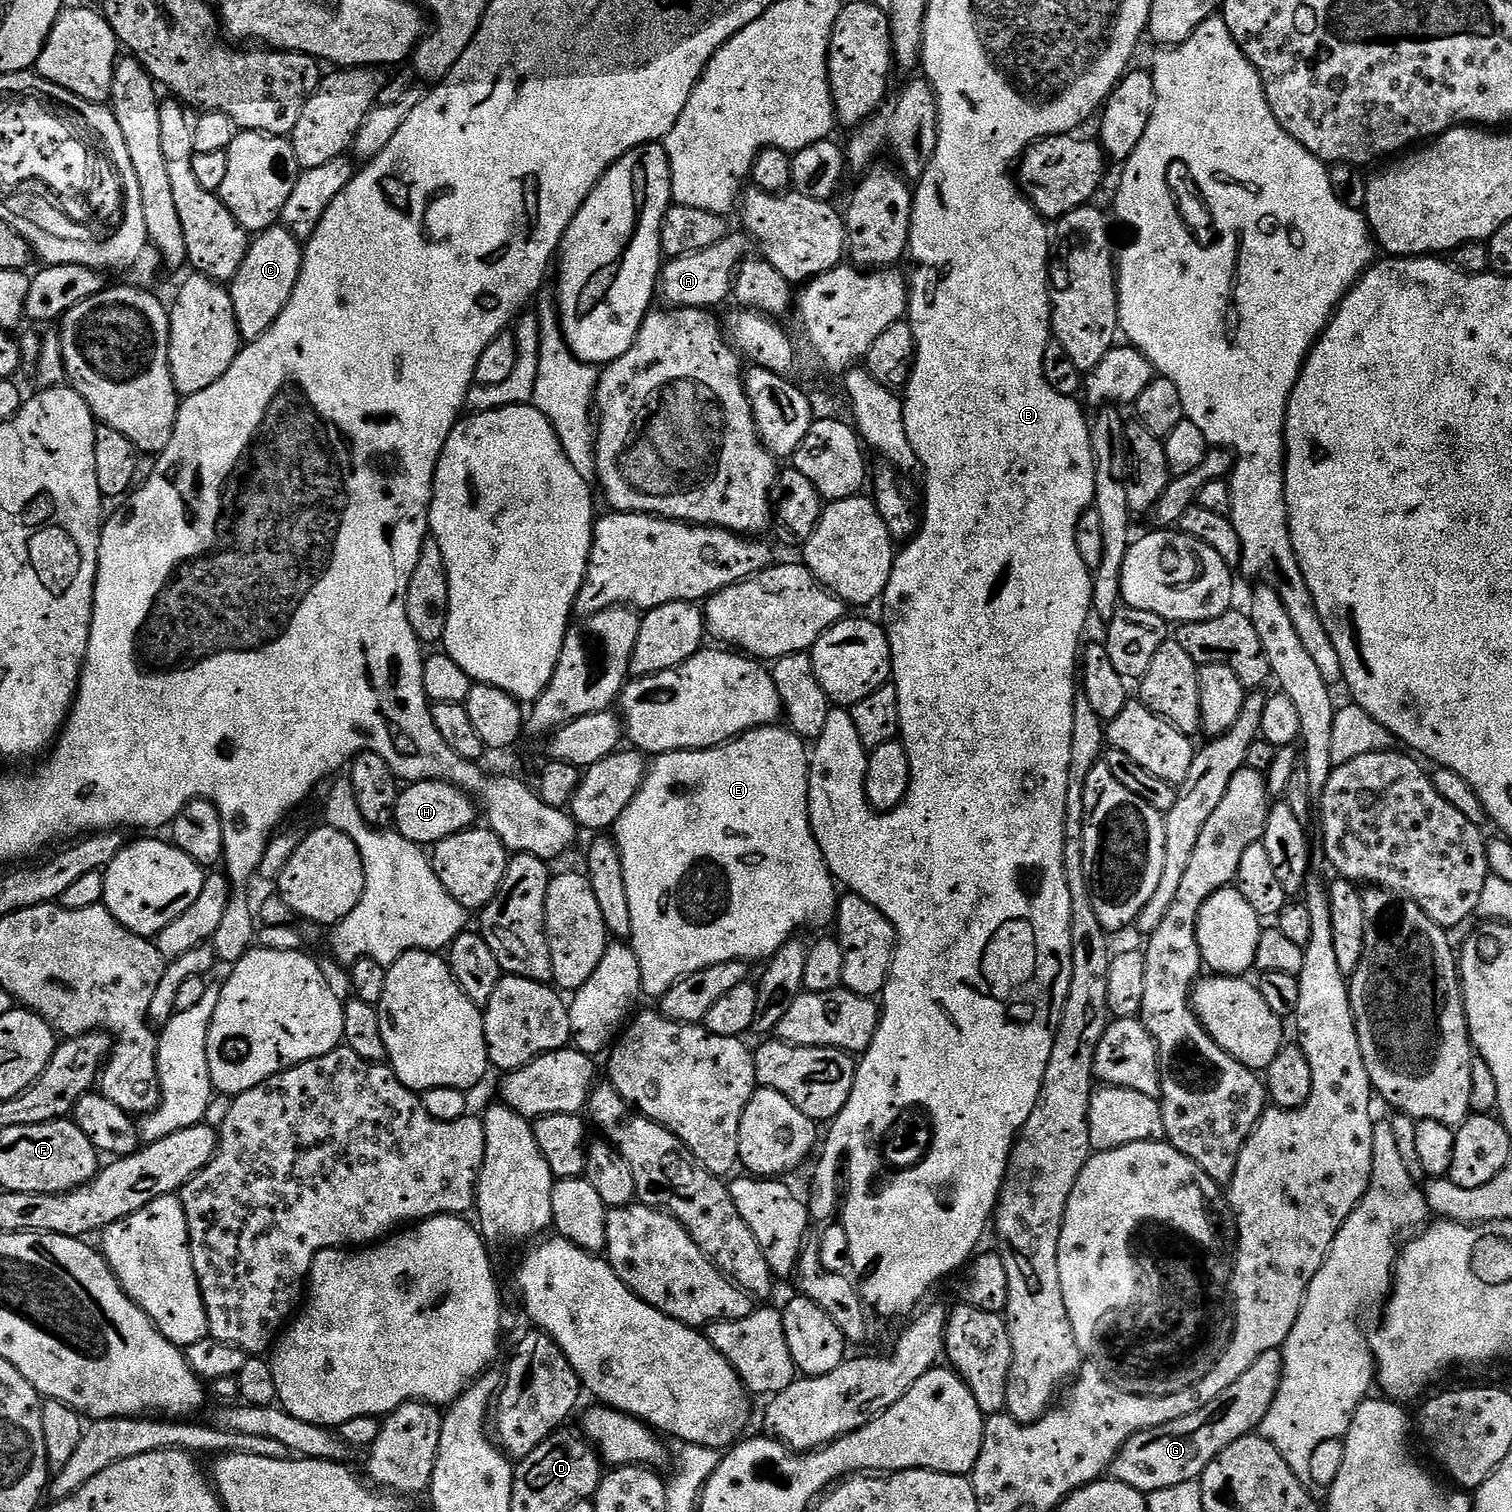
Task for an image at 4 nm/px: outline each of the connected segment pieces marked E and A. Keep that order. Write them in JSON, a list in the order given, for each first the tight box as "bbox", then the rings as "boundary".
[{"bbox":[614,726,838,998],"boundary":[[[784,726],[755,728],[726,744],[719,744],[716,748],[697,748],[691,752],[666,752],[651,761],[638,794],[634,794],[630,806],[622,810],[618,822],[614,825],[614,839],[617,848],[620,849],[622,874],[626,878],[626,898],[630,902],[632,923],[630,945],[636,952],[638,966],[641,967],[641,986],[645,997],[648,995],[663,998],[666,990],[670,990],[670,986],[685,980],[698,970],[706,970],[722,962],[767,961],[781,946],[799,933],[796,932],[799,928],[804,928],[807,924],[824,928],[835,921],[838,884],[824,861],[822,850],[812,832],[812,824],[808,821],[809,763],[810,752],[805,741]]]},{"bbox":[658,231,750,310],"boundary":[[[733,231],[726,238],[719,240],[714,246],[706,246],[706,250],[691,252],[685,256],[673,256],[660,269],[658,281],[659,299],[665,300],[665,305],[673,308],[703,308],[705,310],[716,310],[724,299],[732,296],[732,281],[736,279],[736,270],[749,255],[750,240],[743,231]]]}]

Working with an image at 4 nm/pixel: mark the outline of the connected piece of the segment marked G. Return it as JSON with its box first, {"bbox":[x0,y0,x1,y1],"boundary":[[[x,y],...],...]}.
{"bbox":[1110,1351,1284,1494],"boundary":[[[1279,1351],[1262,1354],[1238,1382],[1232,1383],[1221,1396],[1214,1398],[1214,1402],[1202,1406],[1202,1410],[1187,1418],[1166,1422],[1166,1426],[1154,1426],[1154,1430],[1134,1434],[1134,1438],[1118,1450],[1110,1469],[1111,1479],[1126,1482],[1126,1486],[1145,1494],[1166,1490],[1166,1486],[1178,1486],[1182,1482],[1199,1481],[1206,1466],[1210,1466],[1226,1446],[1259,1429],[1278,1394],[1283,1374],[1284,1358]]]}

